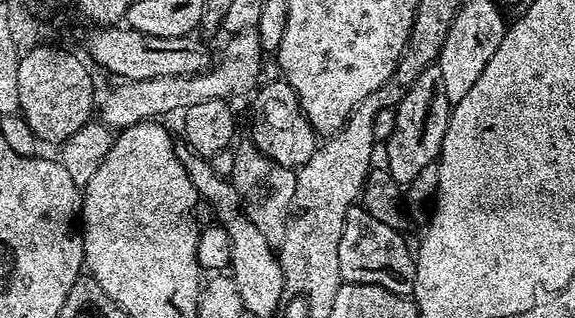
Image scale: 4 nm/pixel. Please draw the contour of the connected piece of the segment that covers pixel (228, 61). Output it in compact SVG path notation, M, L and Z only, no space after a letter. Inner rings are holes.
M254 31L235 33L229 40L222 54L219 57L217 54L210 68L202 73L164 75L151 81L118 83L103 101L101 98L96 109L97 116L111 131L121 131L141 121L161 118L161 113L181 114L188 107L196 107L196 103L208 103L208 99L234 99L237 93L249 94L259 84L258 76L262 73L262 44Z

